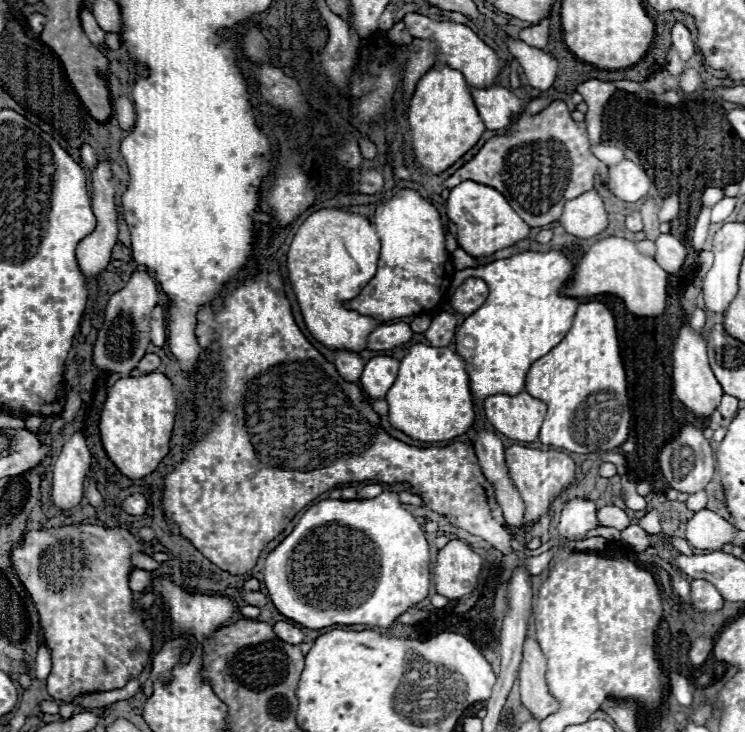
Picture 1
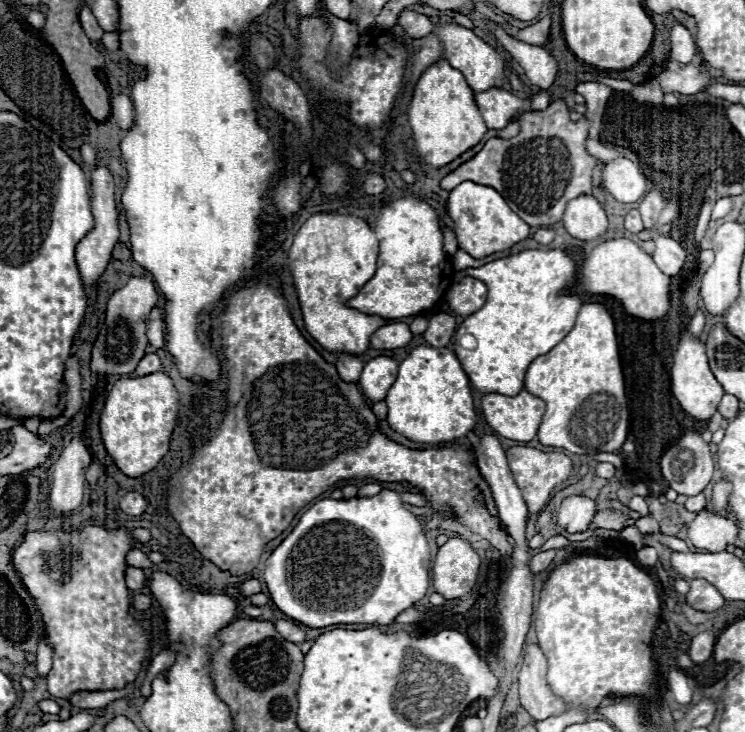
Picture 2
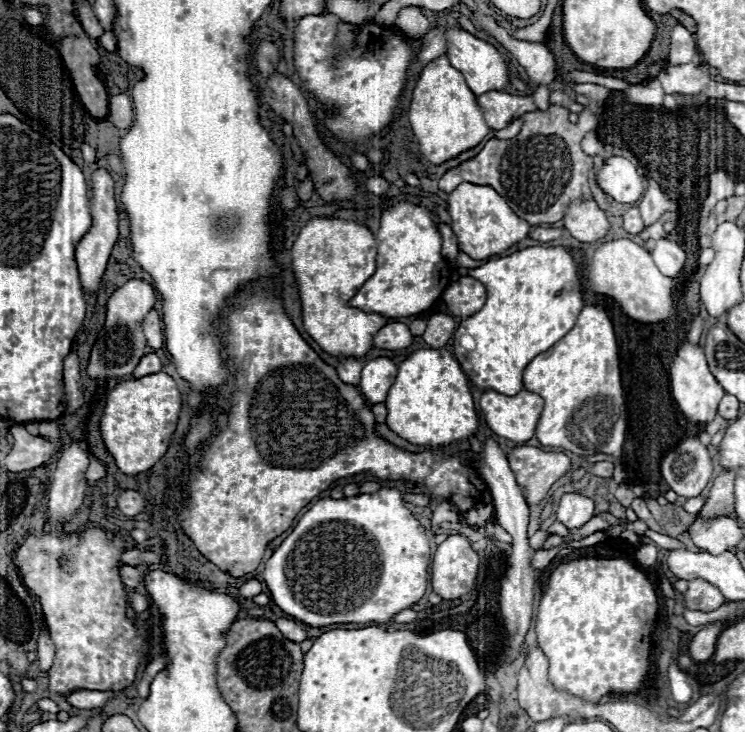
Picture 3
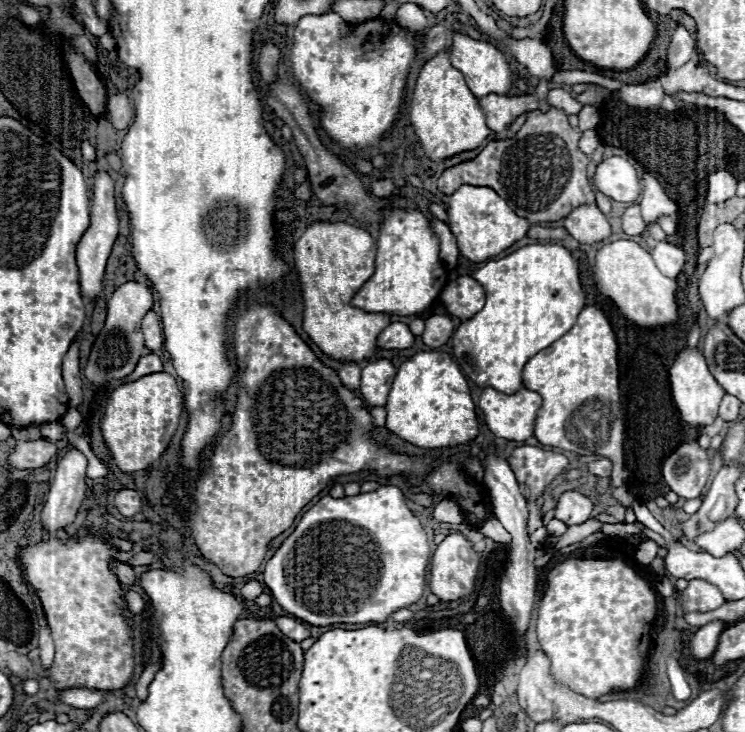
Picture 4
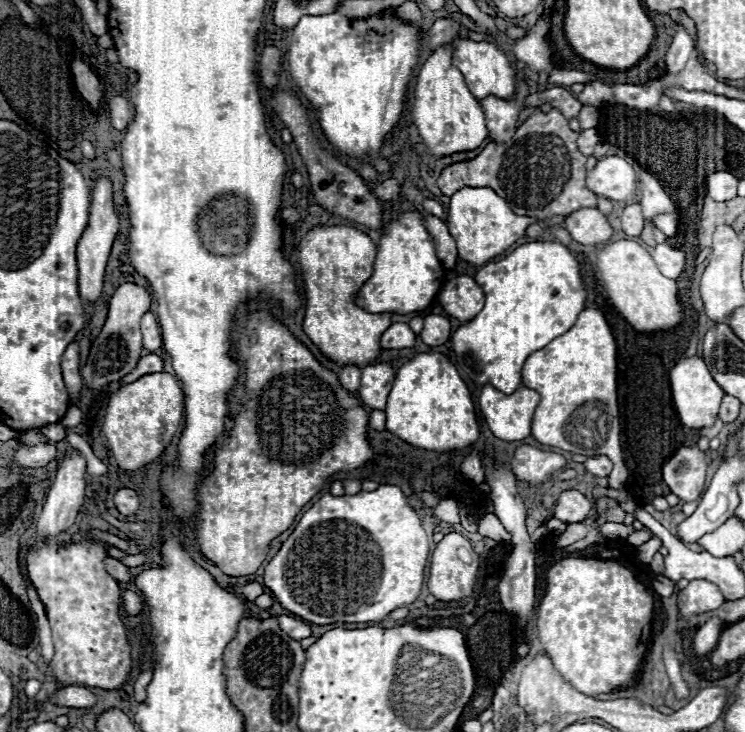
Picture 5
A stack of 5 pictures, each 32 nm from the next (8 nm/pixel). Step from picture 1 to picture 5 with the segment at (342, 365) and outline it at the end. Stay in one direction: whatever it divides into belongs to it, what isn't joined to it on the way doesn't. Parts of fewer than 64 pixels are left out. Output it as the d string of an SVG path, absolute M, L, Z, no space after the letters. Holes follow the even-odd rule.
M342 366L340 382L346 390L356 392L360 388L360 368L358 366Z

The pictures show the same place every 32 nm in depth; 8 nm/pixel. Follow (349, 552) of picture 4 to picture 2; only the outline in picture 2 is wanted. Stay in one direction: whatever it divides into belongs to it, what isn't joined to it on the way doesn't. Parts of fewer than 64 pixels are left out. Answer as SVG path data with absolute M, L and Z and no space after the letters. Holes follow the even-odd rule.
M382 490L372 498L320 500L302 514L294 530L268 556L264 582L276 608L288 618L308 626L330 624L376 624L388 626L394 618L426 596L430 586L430 548L422 524L410 514L398 492Z

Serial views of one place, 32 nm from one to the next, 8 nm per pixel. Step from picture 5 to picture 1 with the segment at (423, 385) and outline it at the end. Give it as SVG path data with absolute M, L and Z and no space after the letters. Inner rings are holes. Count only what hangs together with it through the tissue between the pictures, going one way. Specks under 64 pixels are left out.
M414 344L400 362L396 382L386 394L390 424L414 440L438 442L464 434L474 422L466 362L452 348Z

